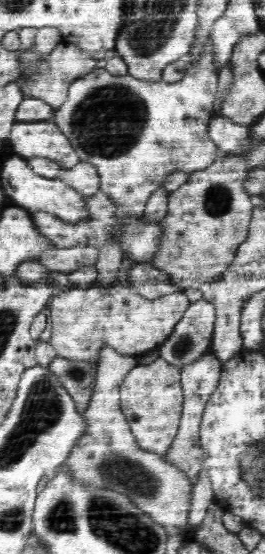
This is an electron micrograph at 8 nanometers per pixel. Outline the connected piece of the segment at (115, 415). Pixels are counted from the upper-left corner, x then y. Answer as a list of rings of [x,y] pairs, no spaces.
[[[109,347],[101,353],[93,395],[83,413],[85,427],[67,459],[53,474],[71,475],[76,483],[84,487],[109,489],[127,496],[141,512],[151,516],[155,524],[168,530],[188,531],[194,485],[179,466],[167,462],[163,455],[138,446],[120,408],[121,385],[127,373],[137,366],[137,360],[121,356]]]

